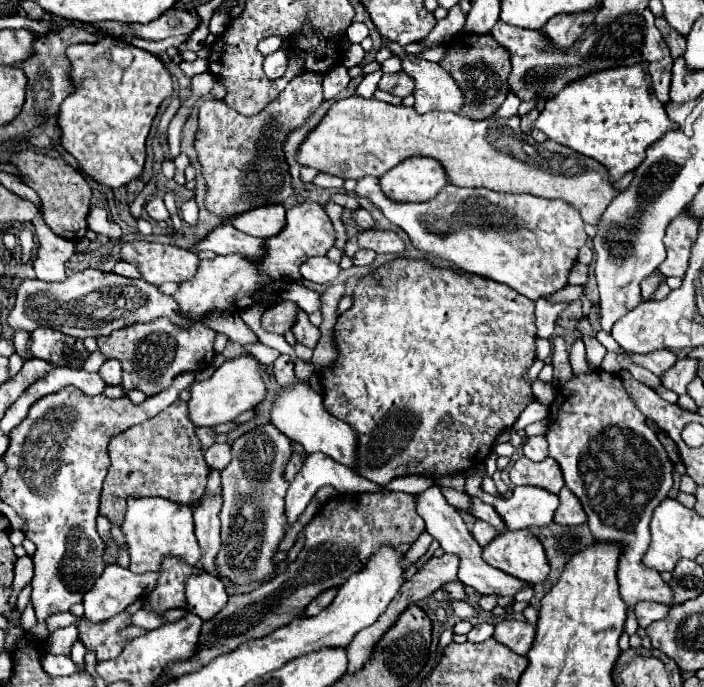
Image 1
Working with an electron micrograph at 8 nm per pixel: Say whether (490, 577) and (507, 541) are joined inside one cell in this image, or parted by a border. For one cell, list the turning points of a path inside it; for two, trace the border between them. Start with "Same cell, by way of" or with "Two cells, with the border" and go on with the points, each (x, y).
Two cells, with the border (482, 547), (482, 558), (490, 566), (506, 572), (506, 574), (510, 574), (514, 578), (519, 578), (532, 586)

